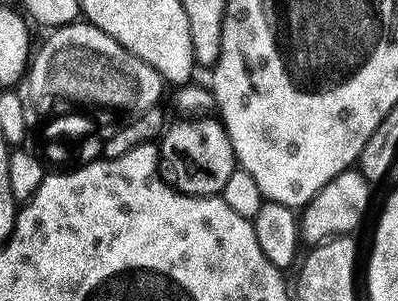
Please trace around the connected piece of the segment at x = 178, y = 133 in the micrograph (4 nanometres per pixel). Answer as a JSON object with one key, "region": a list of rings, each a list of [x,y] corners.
{"region":[[[187,117],[183,123],[172,122],[166,128],[161,139],[161,174],[169,186],[181,192],[182,195],[195,195],[199,199],[210,199],[224,194],[223,190],[235,179],[237,160],[233,141],[226,127],[215,117]]]}

